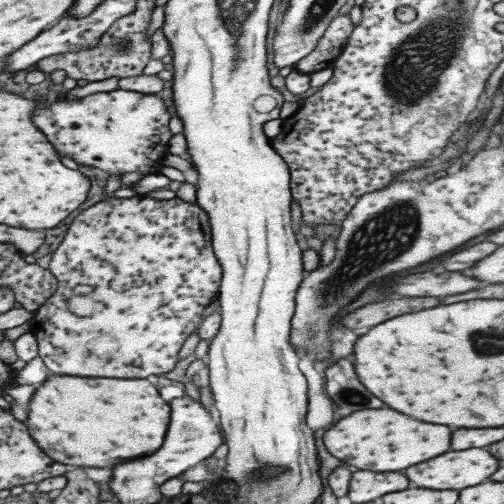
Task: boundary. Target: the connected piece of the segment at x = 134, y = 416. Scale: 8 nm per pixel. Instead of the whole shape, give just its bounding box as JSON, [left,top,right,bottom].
[27,376,171,468]

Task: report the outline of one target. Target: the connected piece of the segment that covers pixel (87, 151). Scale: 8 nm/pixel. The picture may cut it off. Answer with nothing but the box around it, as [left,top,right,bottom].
[35,88,173,175]

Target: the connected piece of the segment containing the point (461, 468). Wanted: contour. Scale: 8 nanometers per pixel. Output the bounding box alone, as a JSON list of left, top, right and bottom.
[403,448,499,490]

